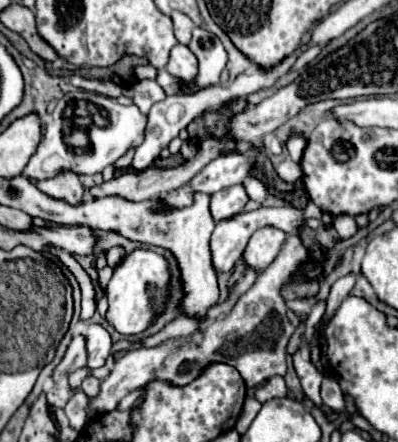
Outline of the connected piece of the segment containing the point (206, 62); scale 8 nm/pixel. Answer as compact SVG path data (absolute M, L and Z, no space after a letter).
M197 27L193 31L193 39L189 43L189 49L193 49L193 55L199 61L199 71L193 79L193 84L201 89L217 85L219 75L227 65L227 51L223 49L221 41L213 33L209 33L207 29Z

